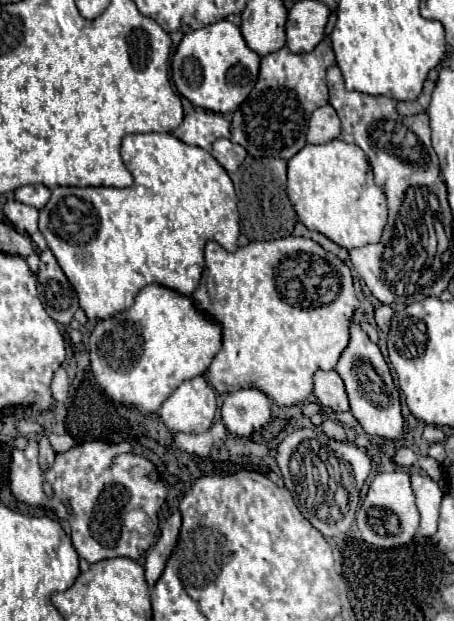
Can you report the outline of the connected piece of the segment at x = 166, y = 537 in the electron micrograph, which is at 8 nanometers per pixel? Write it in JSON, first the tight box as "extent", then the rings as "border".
{"extent":[144,513,180,589],"border":[[[174,513],[172,517],[168,517],[166,525],[162,527],[156,545],[146,555],[144,569],[146,569],[146,583],[148,583],[150,589],[158,581],[162,571],[164,571],[164,565],[166,565],[166,561],[168,561],[174,545],[176,545],[178,531],[180,531],[180,513]]]}

